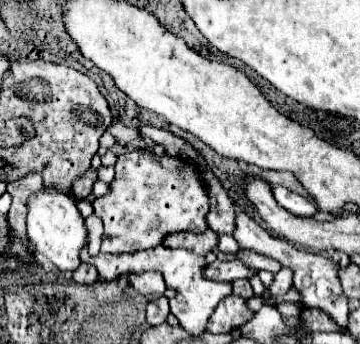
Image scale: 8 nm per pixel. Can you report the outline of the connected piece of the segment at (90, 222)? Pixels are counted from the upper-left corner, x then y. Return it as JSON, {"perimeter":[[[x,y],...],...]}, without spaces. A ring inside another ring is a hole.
{"perimeter":[[[87,217],[85,225],[87,225],[87,233],[89,233],[89,253],[97,255],[99,245],[101,245],[101,235],[103,235],[101,219],[99,217]]]}

